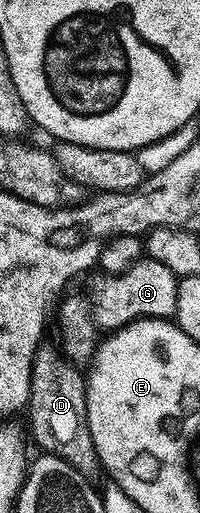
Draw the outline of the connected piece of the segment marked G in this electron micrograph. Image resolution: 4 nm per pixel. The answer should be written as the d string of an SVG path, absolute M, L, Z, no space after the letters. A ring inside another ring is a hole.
M143 256L131 264L127 270L119 274L98 272L93 275L90 282L90 306L88 313L94 320L94 325L99 331L113 332L135 322L138 318L164 318L167 320L175 317L174 309L178 303L178 277L172 270L160 264L158 260Z

